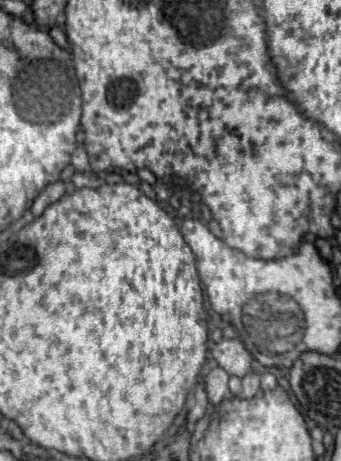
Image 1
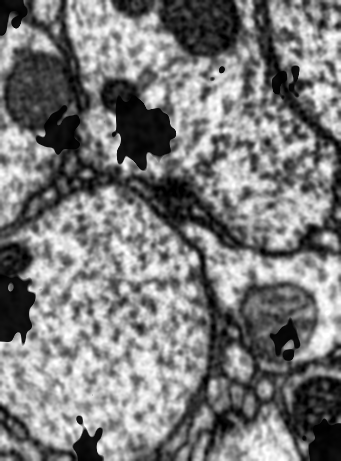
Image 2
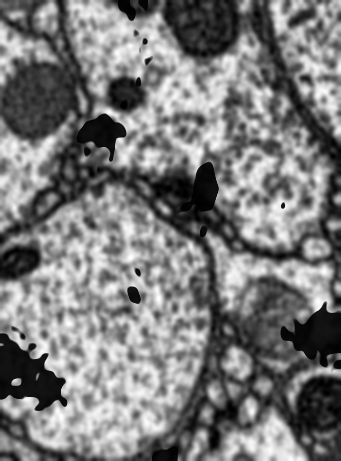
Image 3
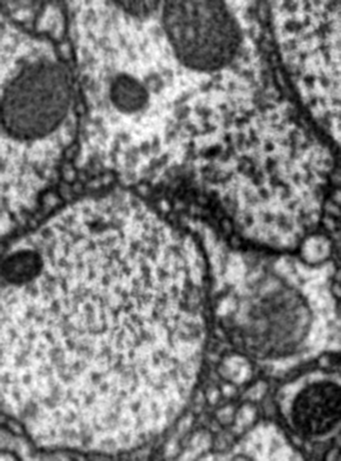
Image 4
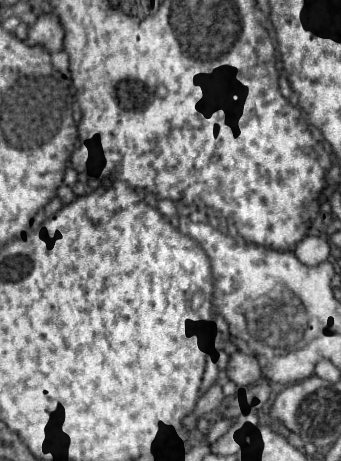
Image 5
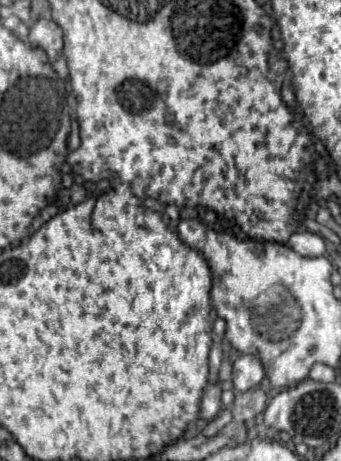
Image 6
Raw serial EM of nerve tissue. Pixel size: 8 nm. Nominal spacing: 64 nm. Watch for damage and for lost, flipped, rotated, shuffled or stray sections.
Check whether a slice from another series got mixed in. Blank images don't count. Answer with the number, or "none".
none

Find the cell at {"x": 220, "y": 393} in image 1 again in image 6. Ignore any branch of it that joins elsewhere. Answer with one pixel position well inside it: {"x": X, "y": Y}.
{"x": 212, "y": 404}

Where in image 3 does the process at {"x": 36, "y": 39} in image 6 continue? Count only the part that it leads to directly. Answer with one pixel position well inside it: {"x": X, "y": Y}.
{"x": 46, "y": 20}

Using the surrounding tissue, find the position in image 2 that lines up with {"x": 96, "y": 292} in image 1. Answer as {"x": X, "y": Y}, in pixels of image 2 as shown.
{"x": 85, "y": 295}

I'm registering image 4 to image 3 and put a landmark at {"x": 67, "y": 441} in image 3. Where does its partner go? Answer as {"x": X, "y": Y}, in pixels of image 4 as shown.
{"x": 69, "y": 434}

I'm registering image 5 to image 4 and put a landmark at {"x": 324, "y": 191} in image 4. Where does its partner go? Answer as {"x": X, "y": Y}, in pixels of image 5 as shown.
{"x": 323, "y": 193}

